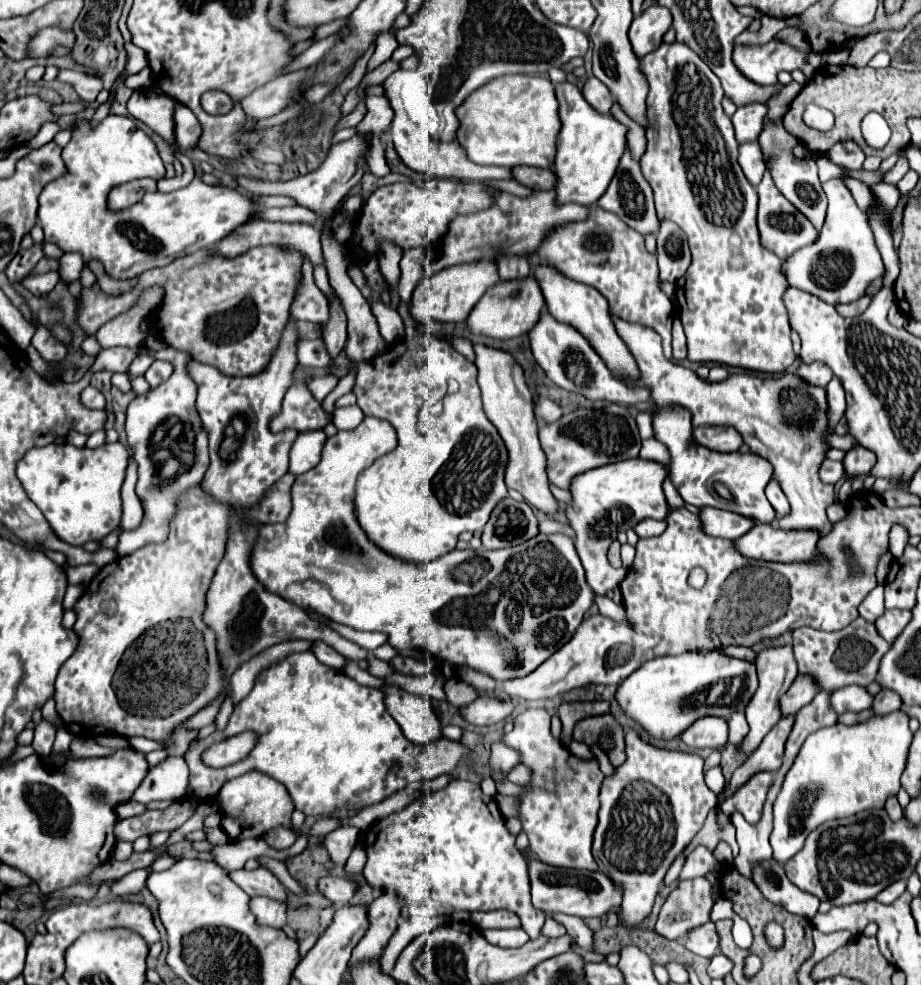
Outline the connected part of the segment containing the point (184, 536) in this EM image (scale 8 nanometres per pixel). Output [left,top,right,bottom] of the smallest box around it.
[54,485,234,739]

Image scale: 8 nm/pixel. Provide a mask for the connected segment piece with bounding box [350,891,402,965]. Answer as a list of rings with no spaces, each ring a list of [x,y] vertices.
[[[384,891],[378,899],[372,901],[372,905],[368,907],[368,917],[370,917],[368,933],[356,945],[352,959],[350,959],[350,965],[358,963],[362,959],[382,955],[384,945],[388,943],[388,939],[394,935],[394,931],[398,927],[400,909],[402,909],[400,897],[392,891]]]

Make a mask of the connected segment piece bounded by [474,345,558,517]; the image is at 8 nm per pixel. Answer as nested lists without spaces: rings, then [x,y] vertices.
[[[474,345],[474,351],[476,351],[476,367],[478,367],[478,385],[482,389],[486,417],[498,429],[508,449],[508,467],[504,473],[506,487],[520,491],[528,505],[552,517],[558,505],[548,489],[550,483],[546,475],[546,459],[538,443],[538,425],[532,411],[532,391],[524,381],[524,371],[506,351],[492,349],[486,345]]]

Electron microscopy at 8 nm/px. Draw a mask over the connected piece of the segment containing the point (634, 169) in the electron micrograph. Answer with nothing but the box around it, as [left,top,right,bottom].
[598,147,658,235]

